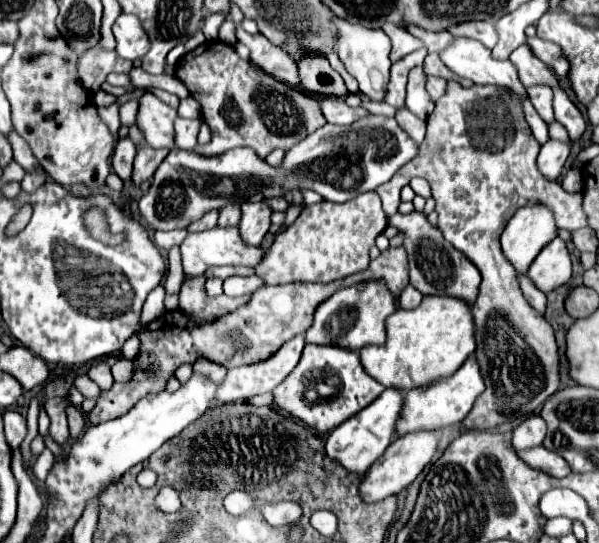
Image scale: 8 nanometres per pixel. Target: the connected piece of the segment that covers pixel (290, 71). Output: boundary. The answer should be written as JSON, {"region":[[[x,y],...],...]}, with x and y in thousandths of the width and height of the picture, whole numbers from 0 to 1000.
{"region":[[[396,52],[396,74],[419,92],[419,114],[429,118],[436,129],[442,129],[469,151],[479,151],[482,158],[499,158],[492,114],[482,110],[482,103],[472,99],[449,74],[442,74],[442,66],[412,63],[409,55]]]}

